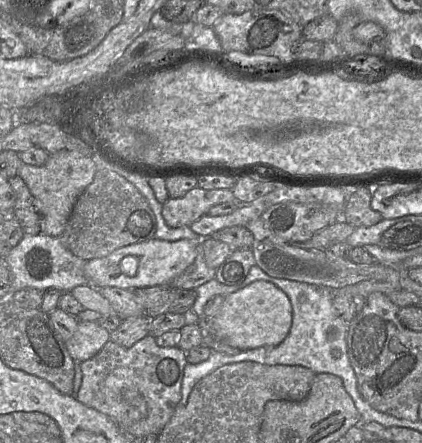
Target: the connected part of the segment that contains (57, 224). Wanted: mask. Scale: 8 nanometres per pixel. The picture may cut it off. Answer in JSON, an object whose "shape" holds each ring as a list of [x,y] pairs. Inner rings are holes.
{"shape":[[[62,149],[50,154],[44,165],[21,164],[18,175],[24,180],[42,219],[42,233],[51,237],[60,237],[65,230],[75,203],[82,192],[94,179],[97,166],[92,155],[79,154]]]}

